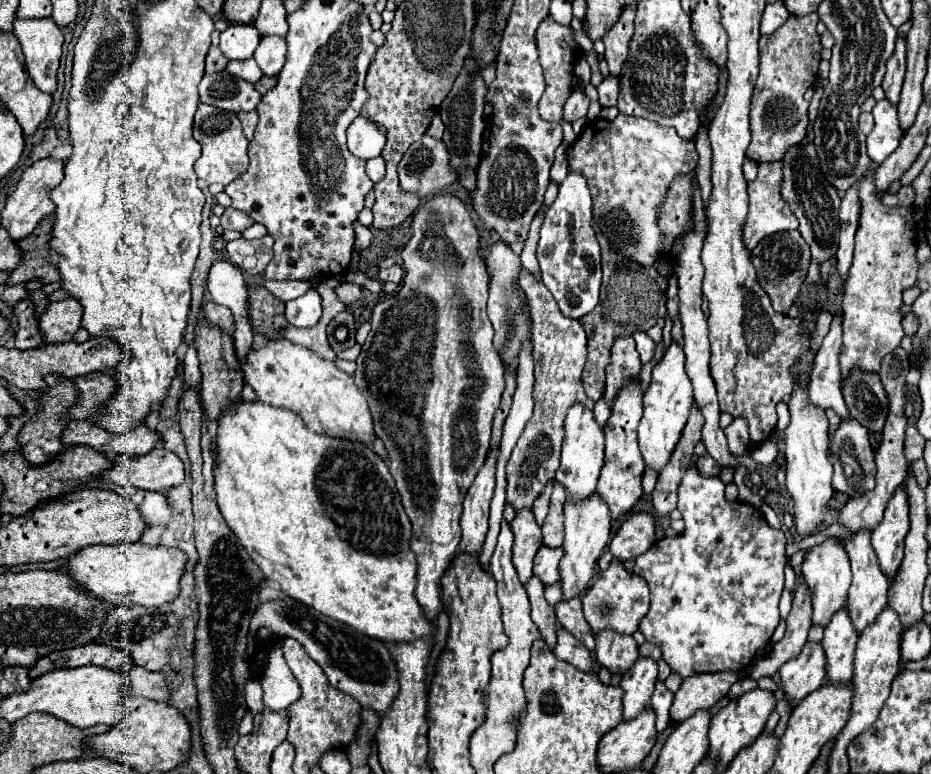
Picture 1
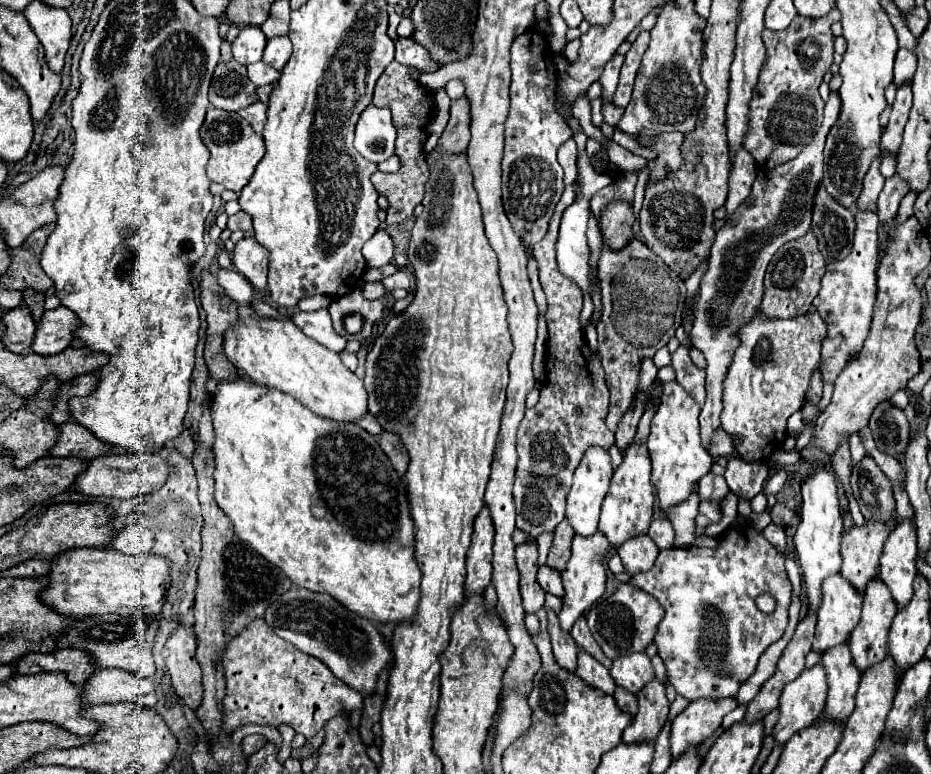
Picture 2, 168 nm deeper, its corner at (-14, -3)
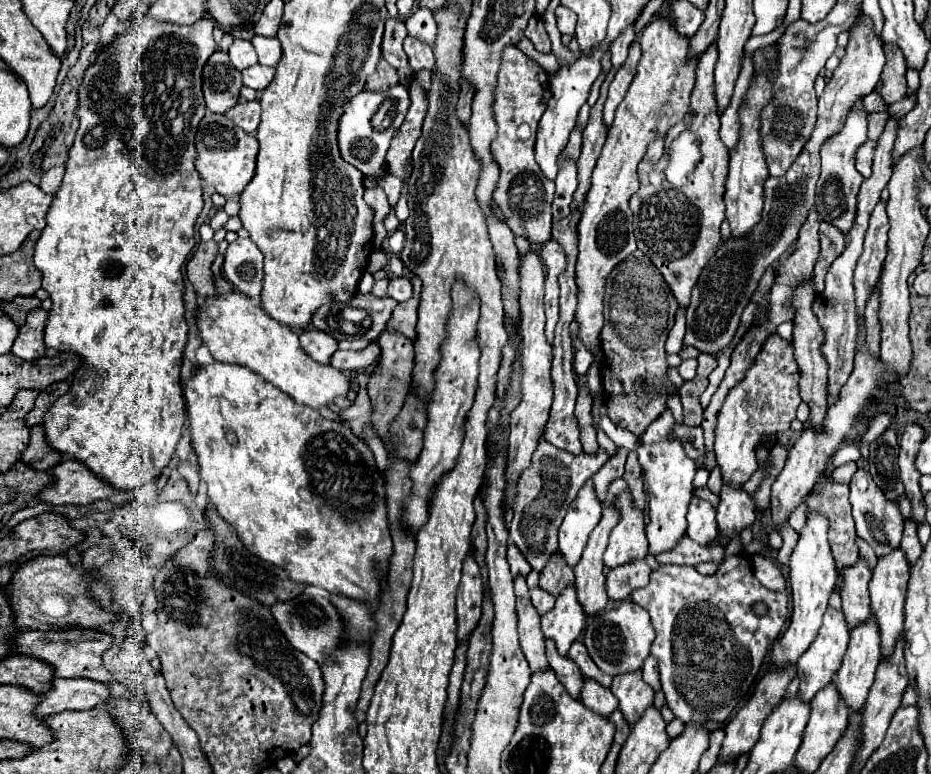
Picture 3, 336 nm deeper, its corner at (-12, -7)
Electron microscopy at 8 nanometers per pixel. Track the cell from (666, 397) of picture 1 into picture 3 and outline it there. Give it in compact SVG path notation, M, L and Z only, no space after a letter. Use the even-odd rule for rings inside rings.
M665 410L647 430L643 436L639 436L637 454L639 464L645 472L645 488L649 496L649 524L645 526L645 534L649 540L649 554L657 556L661 552L673 550L679 540L685 536L687 528L687 508L693 496L693 476L697 472L697 466L691 458L685 456L679 442L667 440L667 430L675 426L675 418L671 410Z

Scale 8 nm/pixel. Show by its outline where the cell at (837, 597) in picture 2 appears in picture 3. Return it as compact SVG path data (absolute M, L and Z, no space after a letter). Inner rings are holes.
M829 608L825 612L825 618L823 618L823 626L819 628L819 636L815 638L813 646L809 646L809 650L799 658L797 662L797 678L799 678L799 698L803 702L811 702L813 696L823 690L825 686L831 684L833 676L837 674L839 666L841 666L841 660L843 660L843 654L847 650L847 642L849 642L849 628L845 626L845 620L843 620L843 614L841 610L835 610L835 608Z

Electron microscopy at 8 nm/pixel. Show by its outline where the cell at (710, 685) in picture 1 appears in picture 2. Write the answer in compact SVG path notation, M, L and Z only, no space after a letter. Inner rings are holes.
M699 698L691 702L675 720L671 728L671 752L673 758L685 752L689 746L701 744L707 736L721 726L727 712L737 708L737 698Z

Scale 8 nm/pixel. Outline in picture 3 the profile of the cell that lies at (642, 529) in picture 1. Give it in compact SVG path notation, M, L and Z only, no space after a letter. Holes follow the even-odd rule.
M645 560L631 562L629 566L619 566L617 570L611 570L605 582L609 600L615 600L615 602L627 600L633 590L649 584L649 574L651 574L651 568L647 566Z

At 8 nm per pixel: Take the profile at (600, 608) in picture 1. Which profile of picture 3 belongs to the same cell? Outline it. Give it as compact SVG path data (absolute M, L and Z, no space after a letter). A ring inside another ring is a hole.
M625 600L615 610L601 612L597 618L587 618L583 644L601 672L609 676L617 676L643 668L653 638L655 638L655 630L649 622L649 614L645 614L645 610L641 610L641 606L637 606L635 602Z

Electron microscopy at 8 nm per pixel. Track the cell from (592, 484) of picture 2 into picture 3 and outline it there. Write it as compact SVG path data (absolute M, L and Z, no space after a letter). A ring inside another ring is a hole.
M589 478L581 488L581 494L573 500L573 506L569 506L565 522L561 524L559 530L559 554L571 568L577 566L581 552L587 544L587 538L597 526L599 518L601 518L601 502L597 502Z

